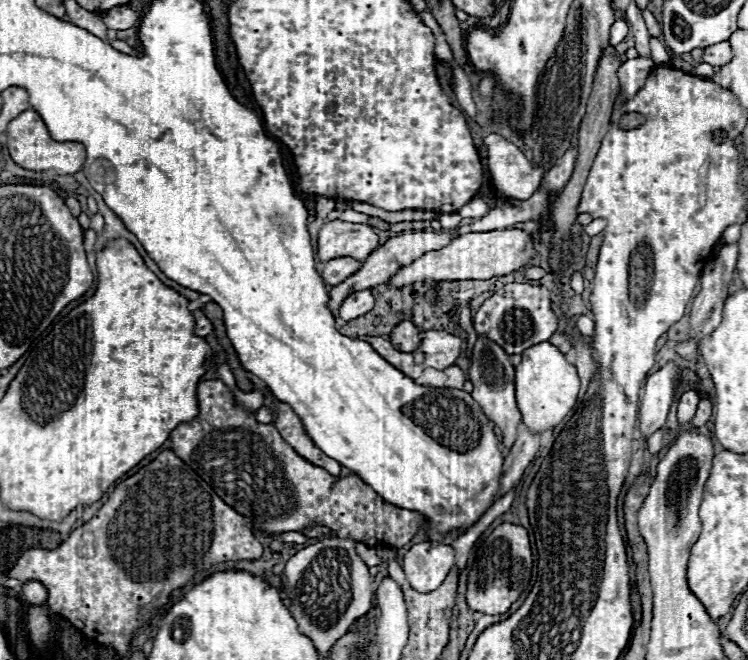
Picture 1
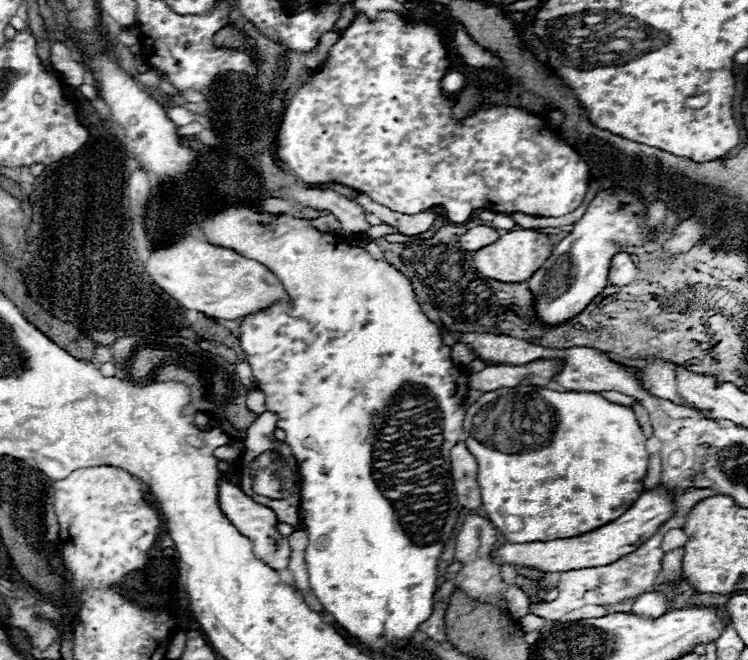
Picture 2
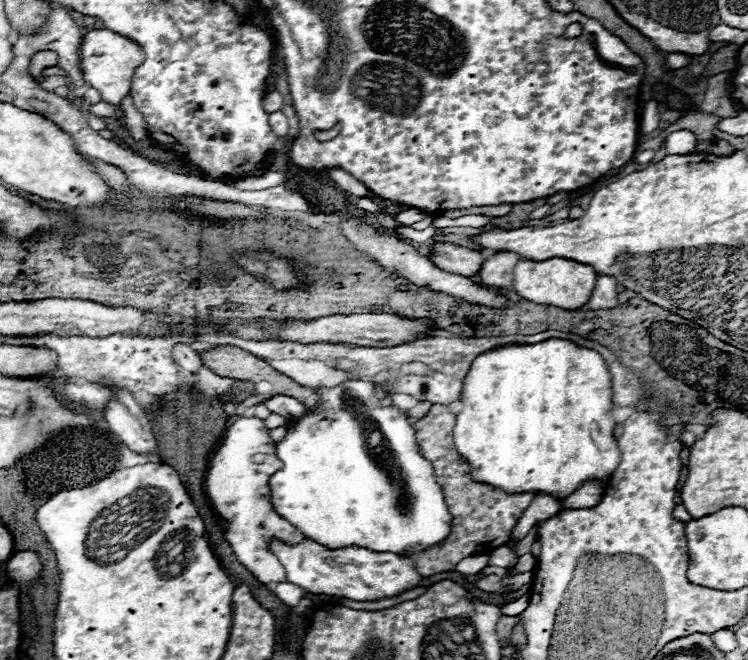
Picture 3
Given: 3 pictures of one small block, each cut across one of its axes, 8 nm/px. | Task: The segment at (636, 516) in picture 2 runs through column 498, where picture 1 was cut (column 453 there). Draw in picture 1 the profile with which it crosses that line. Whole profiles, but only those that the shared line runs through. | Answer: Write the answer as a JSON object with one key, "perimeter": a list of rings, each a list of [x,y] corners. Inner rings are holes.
{"perimeter":[[[434,542],[414,544],[404,556],[404,572],[410,586],[418,592],[436,590],[454,566],[454,548]]]}

